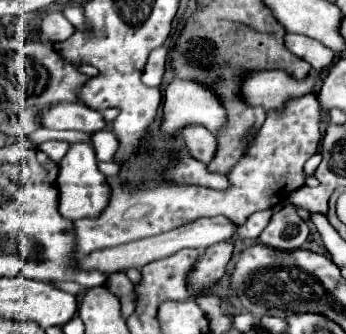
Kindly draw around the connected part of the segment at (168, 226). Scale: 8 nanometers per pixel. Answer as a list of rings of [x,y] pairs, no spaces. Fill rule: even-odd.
[[[313,92],[287,100],[281,110],[269,110],[267,120],[247,144],[243,158],[227,172],[229,188],[225,190],[213,190],[195,184],[155,184],[135,188],[123,184],[119,176],[107,178],[111,194],[103,212],[95,218],[81,218],[73,222],[75,258],[147,236],[157,236],[199,218],[225,216],[239,226],[251,214],[281,204],[293,190],[305,184],[303,166],[317,152],[321,140],[319,118],[319,102]]]

